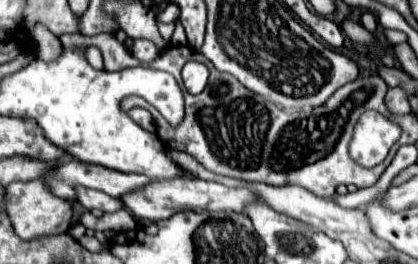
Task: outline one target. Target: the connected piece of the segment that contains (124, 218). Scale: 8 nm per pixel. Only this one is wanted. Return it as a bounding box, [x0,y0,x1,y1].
[78,209,137,231]

